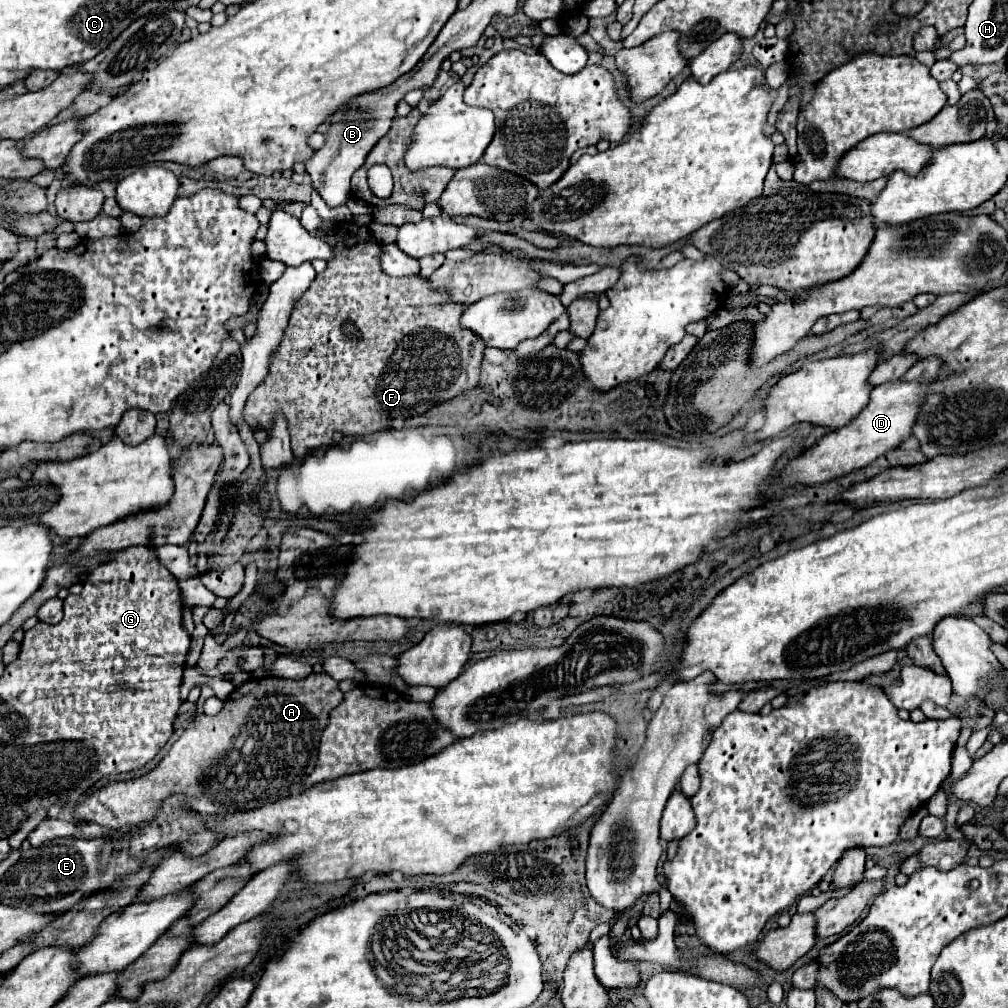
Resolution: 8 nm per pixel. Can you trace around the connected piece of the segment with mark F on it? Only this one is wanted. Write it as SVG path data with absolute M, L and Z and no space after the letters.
M341 222L341 226L331 232L325 234L325 242L329 242L329 246L333 248L335 256L333 260L327 262L327 270L317 274L313 284L307 288L307 292L297 300L297 304L293 306L293 312L291 312L291 318L289 318L289 324L285 328L285 334L283 334L283 340L279 342L279 346L273 350L273 356L271 356L271 366L269 366L269 372L265 376L265 380L249 394L247 402L245 402L245 408L243 408L243 416L247 420L247 424L251 428L257 428L261 426L263 430L271 430L271 422L273 422L273 414L279 410L283 410L287 422L289 422L289 432L291 432L291 448L293 448L293 454L297 458L305 456L309 450L315 450L323 444L331 444L333 442L333 434L339 430L343 432L345 436L353 436L353 438L361 438L361 436L367 436L367 434L375 434L379 430L385 430L389 428L391 420L393 418L413 418L413 416L421 416L425 414L429 408L433 408L435 404L439 402L445 402L461 392L467 392L469 388L475 388L479 384L479 368L481 368L481 360L483 360L483 350L485 346L481 344L481 340L477 340L473 336L473 332L465 332L461 326L459 326L459 318L461 318L461 312L463 312L463 306L461 304L449 304L445 300L445 294L443 292L433 292L429 288L429 282L419 278L419 276L407 276L407 278L393 278L393 276L387 276L381 268L381 244L373 238L371 230L367 226L359 226L359 224L353 224L351 222Z

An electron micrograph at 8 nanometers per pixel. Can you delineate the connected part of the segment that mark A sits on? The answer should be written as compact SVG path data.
M311 674L305 680L251 678L233 690L217 716L195 716L195 720L171 746L171 750L157 764L157 768L153 768L143 778L109 782L107 786L95 790L81 804L77 804L73 816L79 822L95 822L107 830L119 830L125 826L139 826L151 822L159 812L161 800L171 794L183 794L183 806L203 816L249 812L251 808L259 808L263 804L287 798L299 792L309 774L313 772L317 762L319 736L327 724L329 712L341 700L343 692L329 674Z

